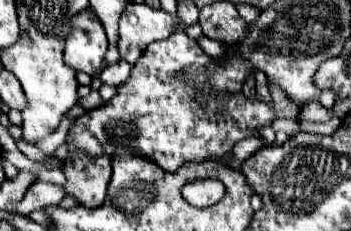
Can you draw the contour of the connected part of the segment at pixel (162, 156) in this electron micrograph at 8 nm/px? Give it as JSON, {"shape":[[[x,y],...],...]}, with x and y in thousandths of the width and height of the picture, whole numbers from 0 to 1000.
{"shape":[[[501,108],[496,143],[473,177],[444,177],[416,212],[393,255],[393,281],[382,281],[365,351],[342,368],[336,403],[302,455],[245,481],[199,541],[188,584],[194,671],[182,688],[137,680],[125,714],[142,732],[177,732],[177,706],[211,697],[211,671],[222,662],[251,688],[365,662],[427,688],[462,740],[501,749],[530,706],[604,697],[610,680],[627,688],[655,662],[678,610],[718,584],[746,593],[741,558],[769,541],[781,515],[843,506],[855,481],[786,351],[764,342],[769,446],[758,446],[735,411],[701,420],[689,394],[621,394],[593,351],[564,368],[530,342],[524,316],[547,281],[581,299],[604,281],[604,255],[524,143],[513,108]]]}

